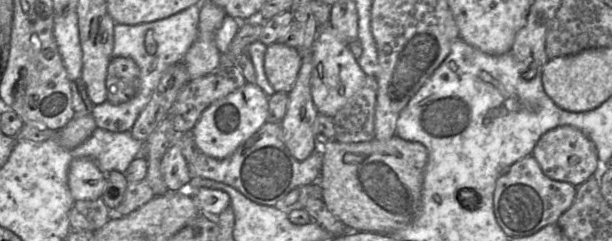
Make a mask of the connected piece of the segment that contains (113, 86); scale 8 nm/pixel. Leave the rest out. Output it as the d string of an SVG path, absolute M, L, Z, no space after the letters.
M113 57L106 76L107 101L114 104L128 102L136 96L141 83L140 69L128 57Z

